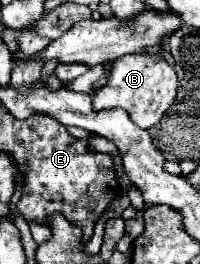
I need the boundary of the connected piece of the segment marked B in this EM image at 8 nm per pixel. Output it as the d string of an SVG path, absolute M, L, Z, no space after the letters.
M134 53L134 55L124 55L122 59L116 59L112 63L110 81L98 93L94 93L92 105L96 111L120 107L120 109L128 111L130 119L138 127L150 129L172 107L172 103L176 99L176 91L178 91L176 71L160 55Z

